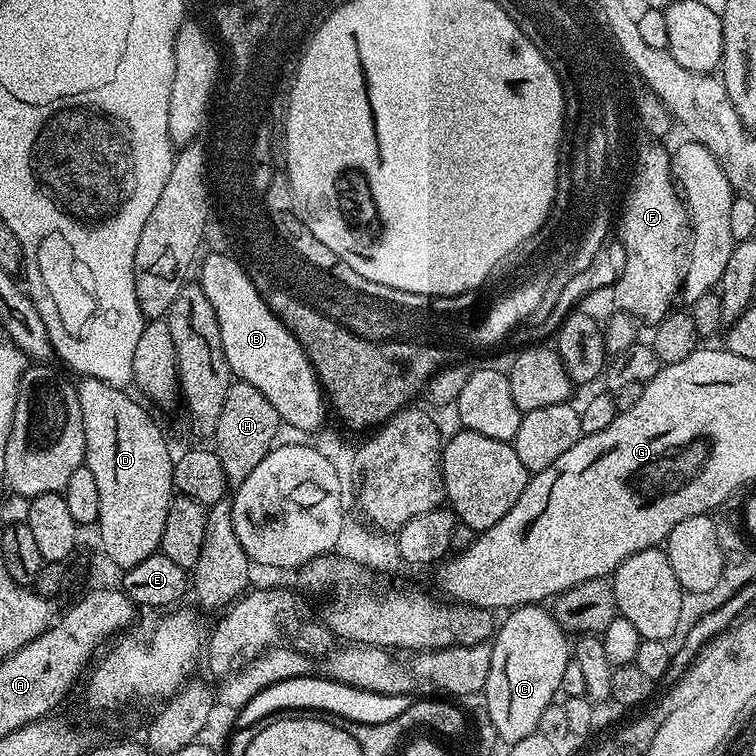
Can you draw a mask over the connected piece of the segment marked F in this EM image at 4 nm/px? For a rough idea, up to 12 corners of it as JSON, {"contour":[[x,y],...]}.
{"contour":[[648,142],[619,209],[621,313],[654,326],[682,287],[688,210]]}

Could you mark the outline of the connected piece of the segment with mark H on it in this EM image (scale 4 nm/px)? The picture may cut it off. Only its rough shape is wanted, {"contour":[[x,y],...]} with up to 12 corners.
{"contour":[[254,386],[226,390],[214,451],[244,480],[277,443],[278,410]]}

